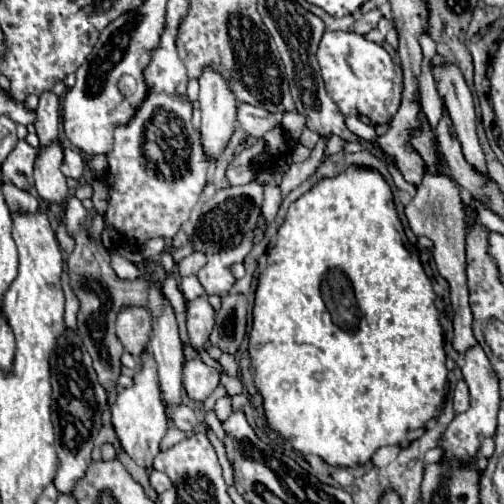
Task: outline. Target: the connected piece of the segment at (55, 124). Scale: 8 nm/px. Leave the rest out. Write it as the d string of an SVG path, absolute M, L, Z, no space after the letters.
M45 90L39 96L39 106L37 106L37 136L41 140L41 146L53 142L59 132L59 98L53 90Z

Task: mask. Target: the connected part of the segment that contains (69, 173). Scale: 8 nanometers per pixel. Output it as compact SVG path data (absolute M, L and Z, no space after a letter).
M65 148L65 160L63 160L61 172L63 172L67 178L75 178L75 180L79 180L81 174L83 174L83 168L85 168L85 162L83 162L81 154L79 154L77 150Z

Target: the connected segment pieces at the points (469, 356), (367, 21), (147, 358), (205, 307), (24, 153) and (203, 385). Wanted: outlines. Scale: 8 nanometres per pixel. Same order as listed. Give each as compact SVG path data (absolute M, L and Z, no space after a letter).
M475 344L469 350L463 352L463 358L465 358L465 366L461 370L463 370L463 378L465 378L465 382L469 386L471 404L469 404L469 410L465 410L463 414L457 414L453 418L453 422L447 426L447 432L445 432L443 440L441 440L441 446L445 448L445 456L447 458L455 458L455 460L477 458L479 444L487 436L495 434L497 412L499 412L499 404L501 404L501 398L499 398L499 380L497 380L495 370L491 368L491 362L489 362L485 350L479 344Z
M379 8L363 14L361 20L355 22L355 32L357 32L357 34L367 34L367 32L371 32L371 30L377 26L379 18L381 18L381 10L379 10Z
M151 354L141 356L141 368L137 376L133 378L131 388L123 388L117 394L117 402L111 408L113 414L113 426L117 432L117 438L123 446L123 450L137 462L137 466L145 468L147 474L153 472L153 458L161 452L161 440L167 432L167 410L163 402L163 394L159 388L159 378L157 378L157 364L153 362Z
M199 296L187 302L187 332L195 350L201 350L213 328L215 310L207 302L207 296Z
M19 140L17 146L9 152L1 166L3 182L11 182L21 190L33 188L33 162L35 162L37 150L31 148L25 140Z
M201 358L187 360L183 366L183 386L195 402L203 402L219 384L219 370Z

